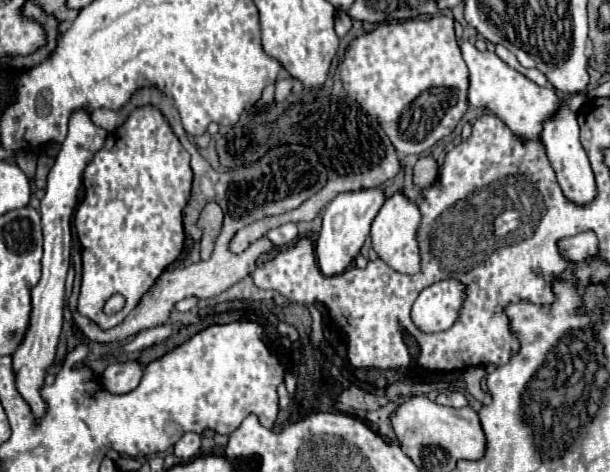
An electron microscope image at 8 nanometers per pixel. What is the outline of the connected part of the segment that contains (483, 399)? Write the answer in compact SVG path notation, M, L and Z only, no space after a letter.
M469 367L462 375L468 392L483 405L489 405L492 401L491 395L483 392L480 387L480 381L486 375L487 373L484 367Z

